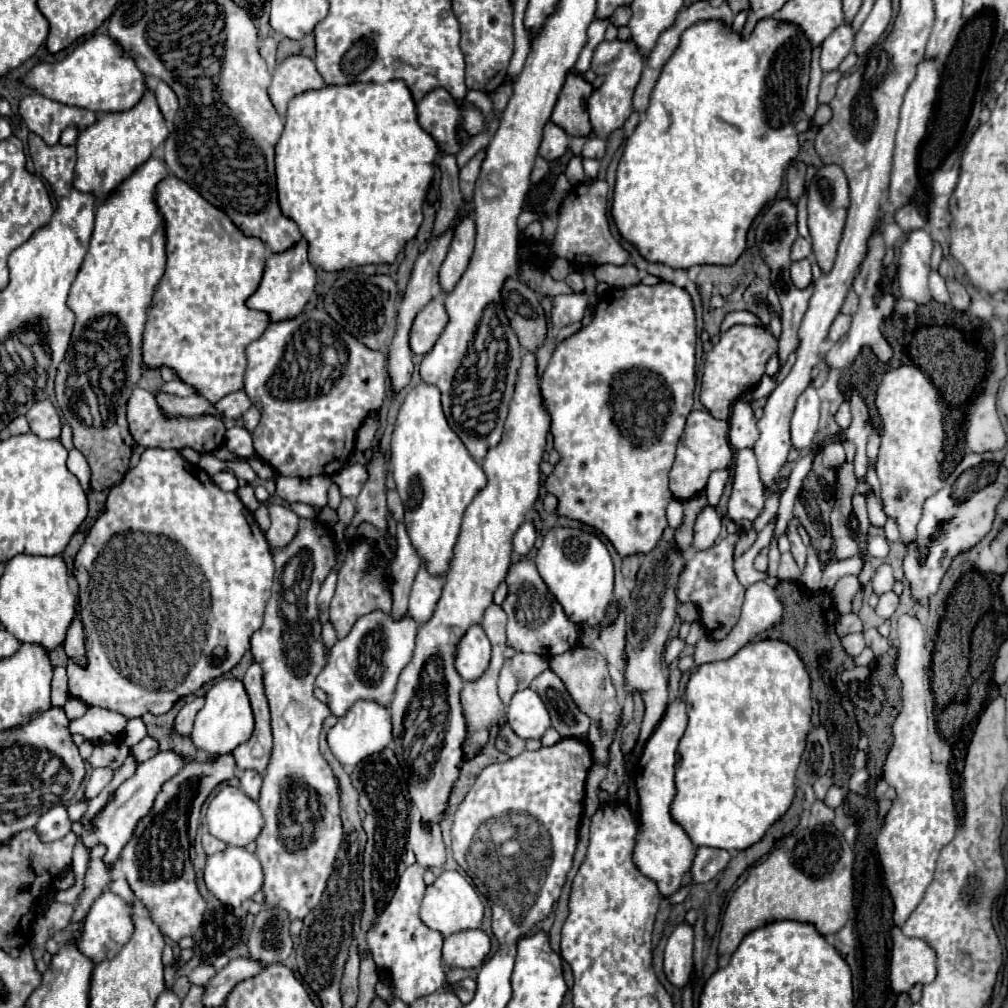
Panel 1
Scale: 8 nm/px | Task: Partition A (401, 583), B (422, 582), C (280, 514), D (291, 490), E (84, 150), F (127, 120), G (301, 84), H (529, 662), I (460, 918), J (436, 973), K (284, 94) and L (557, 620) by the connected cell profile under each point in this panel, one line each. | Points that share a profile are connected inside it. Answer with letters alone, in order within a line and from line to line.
A
B
C
D
E F
G K
H
I
J
L

